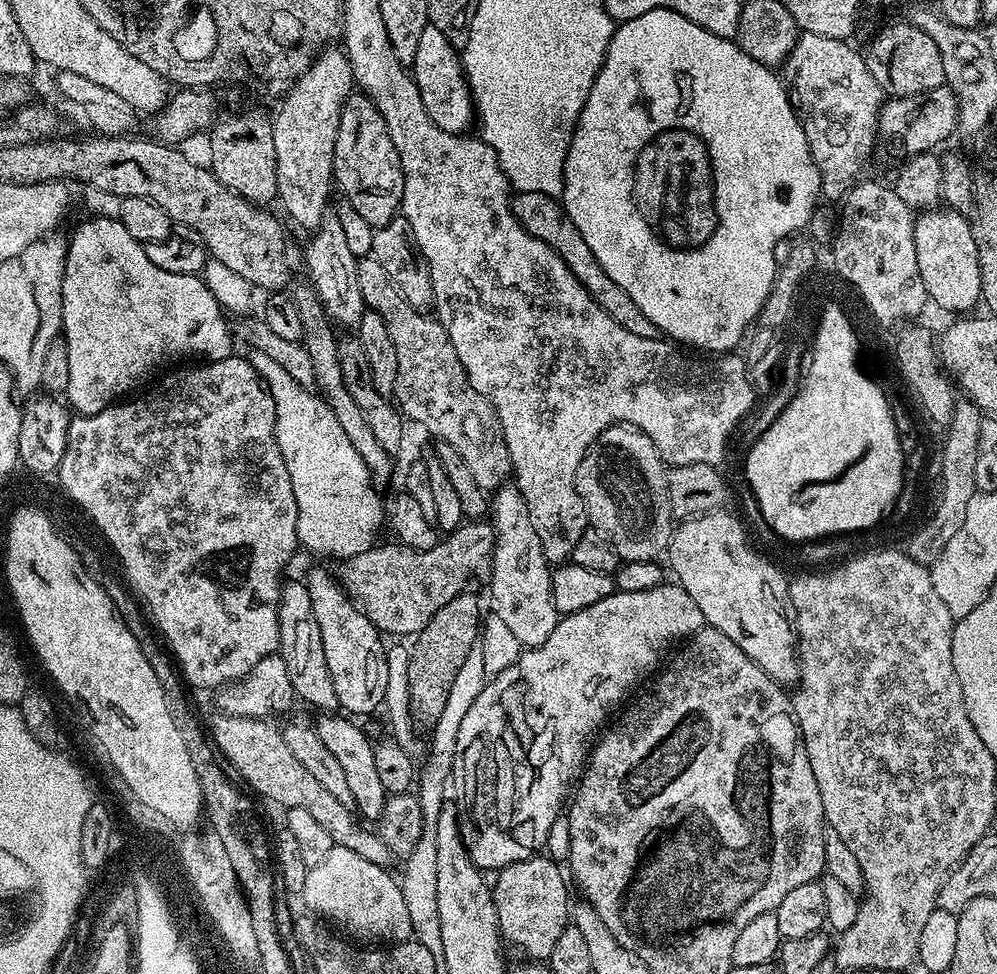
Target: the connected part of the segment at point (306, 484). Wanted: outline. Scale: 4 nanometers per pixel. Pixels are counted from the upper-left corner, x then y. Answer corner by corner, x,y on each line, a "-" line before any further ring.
266,358
266,362
252,362
252,365
274,398
278,450
282,450
286,470
290,470
294,498
298,502
297,541
320,556
337,556
340,562
370,550
377,543
380,524
382,528
385,523
386,508
380,505
380,496
376,493
379,491
366,470
366,462
362,462
358,450
350,446
350,438
346,438
346,430
342,430
338,418
334,418
334,410
330,410
327,399
321,398
312,388
294,382
294,378
270,358

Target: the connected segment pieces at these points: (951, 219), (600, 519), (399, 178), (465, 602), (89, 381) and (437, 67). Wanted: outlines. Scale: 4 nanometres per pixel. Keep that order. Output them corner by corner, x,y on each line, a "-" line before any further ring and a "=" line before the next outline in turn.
949,208
924,210
915,217
913,234
918,272
929,301
948,312
967,313
981,299
981,267
971,221
=
616,424
601,434
586,450
576,475
576,493
582,498
591,528
620,555
621,561
656,560
667,549
674,531
674,517
667,492
666,465
654,442
638,428
=
353,94
348,97
338,122
338,138
334,138
334,166
332,178
339,195
372,224
373,229
381,228
400,212
404,193
404,175
398,150
386,130
382,114
370,97
=
471,591
458,594
458,598
450,598
421,632
417,632
411,641
409,658
409,714
417,729
432,730
446,707
450,688
457,677
462,662
469,657
480,638
482,611
480,604
471,596
=
93,215
90,220
84,220
80,225
77,226
73,232
70,232
68,236
68,257
66,258
66,266
64,267
64,277
62,278
62,322
64,327
62,329
62,339
66,342
66,350
70,354
70,382
68,383
68,390
66,393
67,403
70,405
71,411
73,413
89,416
90,414
98,414
102,410
106,410
112,404
117,403
121,398
127,397
129,394
135,393
140,383
151,374
155,368
160,368
163,364
168,364
171,360
180,360
176,362
184,362
187,356
200,356
196,358
203,358
205,361
210,360
221,360
227,356
233,355
234,348
232,348
232,332
228,329
228,320
224,315
226,315
225,309
217,302
214,298
214,294
208,287
204,284
203,279
199,275
191,276
190,274
170,274
170,270
162,270
159,266
154,266
154,262
150,262
150,258
146,258
146,250
144,245
139,244
130,233
126,230
126,226
122,226
120,219
114,217
102,217
98,215
=
430,23
426,30
422,30
410,71
418,86
418,94
422,94
422,106
426,106
426,114
430,114
430,122
434,122
434,126
457,134
467,133
471,124
473,127
472,91
464,76
462,56
442,30

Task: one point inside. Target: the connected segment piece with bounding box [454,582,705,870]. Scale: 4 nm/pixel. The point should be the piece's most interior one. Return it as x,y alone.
523,745

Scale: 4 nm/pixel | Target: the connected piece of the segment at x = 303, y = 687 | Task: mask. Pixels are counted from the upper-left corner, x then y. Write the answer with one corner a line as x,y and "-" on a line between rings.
289,579
280,589
278,610
278,630
280,631
279,653
282,662
286,662
286,670
290,673
290,682
294,686
297,697
305,700
312,708
320,708
321,713
332,714
340,708
338,694
334,694
334,682
330,682
330,670
326,666
326,650
322,650
322,630
318,630
318,621
314,619
314,605
310,602
310,590
307,583

